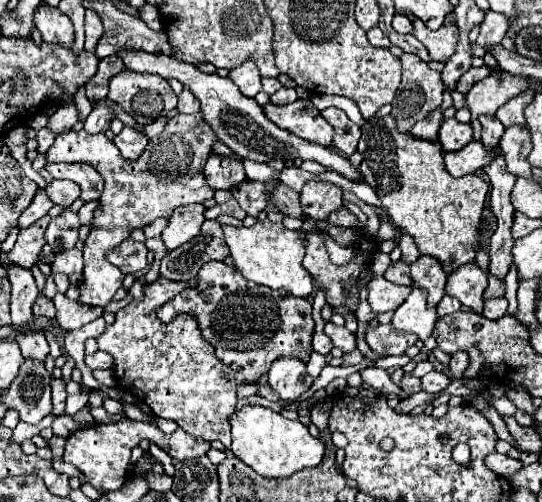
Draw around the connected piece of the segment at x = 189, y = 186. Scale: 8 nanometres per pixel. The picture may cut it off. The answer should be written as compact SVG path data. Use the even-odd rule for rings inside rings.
M178 113L168 121L168 127L150 139L138 161L126 161L118 153L114 141L104 133L90 135L82 131L66 131L56 137L46 151L48 163L88 163L104 179L104 191L92 219L92 231L84 243L84 279L80 283L80 303L106 307L114 293L122 287L124 275L108 261L108 253L130 237L132 229L146 227L156 217L170 217L176 207L204 203L214 197L214 189L204 181L202 167L210 157L210 139L216 139L202 115Z

